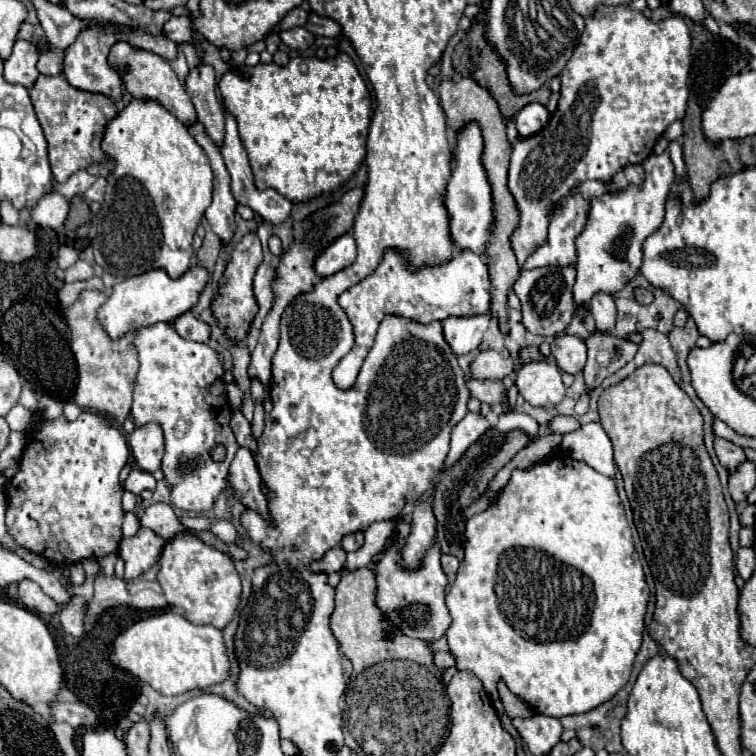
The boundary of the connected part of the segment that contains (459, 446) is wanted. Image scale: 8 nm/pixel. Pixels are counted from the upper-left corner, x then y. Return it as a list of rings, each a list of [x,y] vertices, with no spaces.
[[[467,414],[455,428],[453,428],[453,436],[451,436],[451,452],[445,460],[445,466],[455,464],[461,454],[489,428],[489,422],[479,416],[479,414]]]

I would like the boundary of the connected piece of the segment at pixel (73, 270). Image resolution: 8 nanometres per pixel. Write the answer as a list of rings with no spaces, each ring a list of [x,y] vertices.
[[[77,260],[73,266],[65,270],[65,282],[75,282],[75,280],[87,280],[93,276],[93,268],[85,260]]]

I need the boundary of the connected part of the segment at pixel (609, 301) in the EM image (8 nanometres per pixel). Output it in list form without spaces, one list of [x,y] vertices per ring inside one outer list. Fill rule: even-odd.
[[[595,294],[589,302],[589,308],[591,308],[591,314],[595,318],[595,324],[597,324],[597,330],[611,330],[615,326],[615,320],[617,320],[617,308],[615,308],[615,302],[613,302],[613,296],[611,294]]]

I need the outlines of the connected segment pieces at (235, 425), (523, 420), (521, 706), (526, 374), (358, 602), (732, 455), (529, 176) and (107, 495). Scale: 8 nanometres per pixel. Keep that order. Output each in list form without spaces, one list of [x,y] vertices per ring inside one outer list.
[[[235,410],[233,412],[233,418],[231,418],[231,428],[235,432],[235,438],[239,442],[239,446],[245,446],[253,452],[253,456],[257,454],[257,440],[253,438],[253,432],[251,432],[251,424],[245,420],[245,416],[241,414],[241,410]]]
[[[513,410],[513,412],[507,412],[499,418],[499,424],[497,424],[499,432],[511,432],[515,428],[523,430],[525,436],[529,438],[529,442],[533,442],[537,438],[537,422],[531,416]]]
[[[497,682],[497,690],[499,690],[499,696],[501,696],[501,702],[505,706],[505,712],[509,718],[531,718],[535,712],[525,704],[521,702],[513,692],[509,692],[509,688],[505,686],[505,682]]]
[[[529,362],[517,372],[519,394],[537,408],[553,408],[565,398],[561,370],[555,362]]]
[[[343,568],[341,572],[341,582],[339,586],[335,588],[335,612],[331,616],[331,630],[341,646],[341,652],[353,662],[353,676],[357,676],[359,672],[363,672],[365,668],[377,664],[377,662],[383,662],[383,660],[397,660],[397,658],[403,658],[403,660],[411,660],[411,662],[417,662],[421,666],[425,666],[431,674],[437,676],[437,672],[433,672],[436,666],[433,662],[433,650],[429,646],[429,642],[421,642],[417,638],[409,638],[401,632],[395,632],[393,626],[389,624],[389,620],[381,614],[377,602],[375,602],[375,594],[377,594],[377,580],[375,580],[375,574],[371,568],[357,568],[357,570],[347,570]]]
[[[715,438],[715,450],[717,450],[717,458],[719,458],[721,466],[723,466],[729,474],[733,474],[739,464],[747,462],[747,456],[745,456],[743,448],[735,446],[735,444],[729,442],[729,440]]]
[[[599,6],[595,16],[585,18],[585,32],[579,46],[561,72],[557,112],[539,134],[531,138],[517,138],[511,152],[507,186],[519,210],[519,226],[513,230],[511,246],[519,266],[525,264],[527,256],[537,250],[537,246],[545,244],[549,210],[553,210],[553,206],[559,206],[561,200],[571,196],[585,180],[609,182],[613,174],[625,166],[641,164],[647,156],[651,156],[655,142],[663,136],[667,126],[683,118],[689,98],[689,50],[691,36],[681,16],[671,16],[653,24],[641,12],[633,12],[627,6]]]
[[[81,412],[75,422],[67,422],[63,416],[53,422],[41,422],[27,434],[27,444],[21,456],[21,472],[7,484],[7,528],[13,540],[39,554],[49,564],[69,566],[83,558],[101,558],[117,554],[121,542],[121,488],[119,472],[129,460],[127,442],[117,426],[105,416],[95,412]]]

